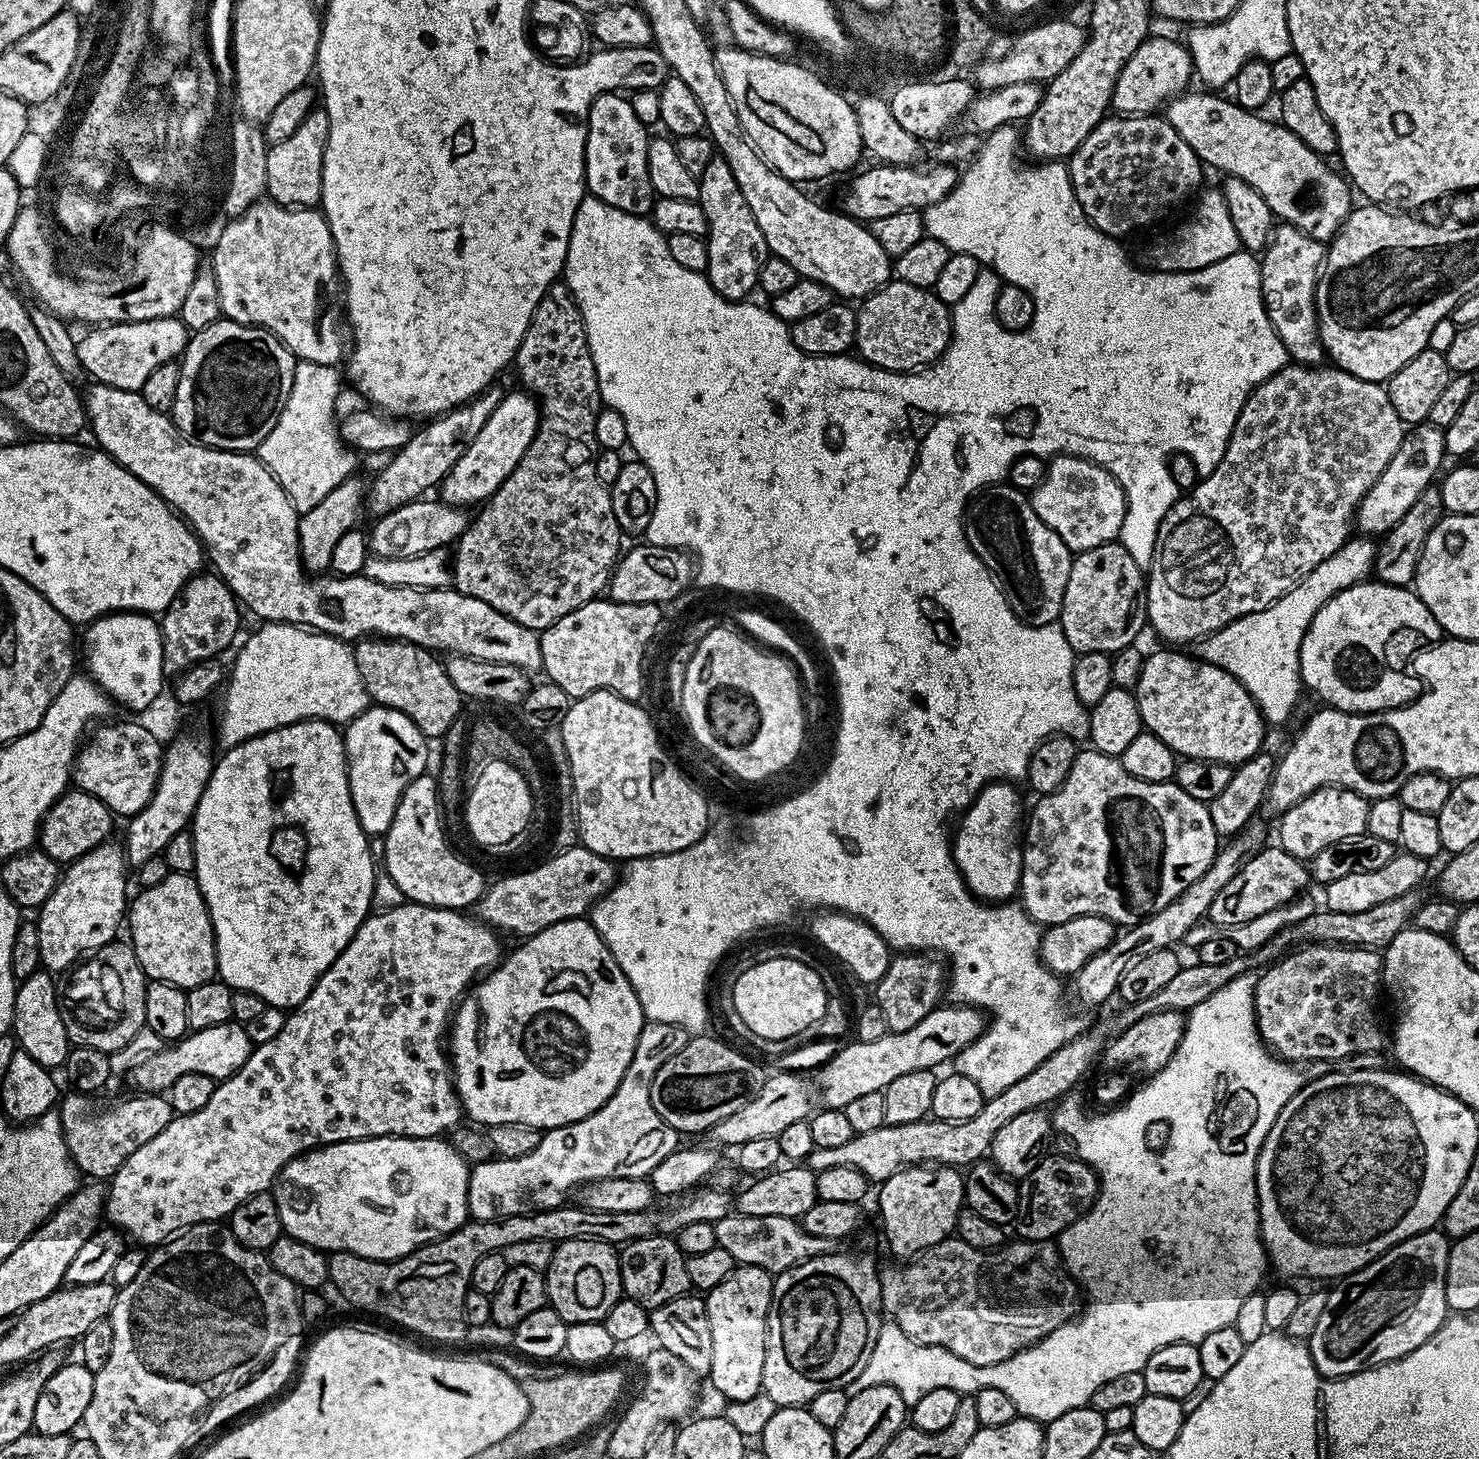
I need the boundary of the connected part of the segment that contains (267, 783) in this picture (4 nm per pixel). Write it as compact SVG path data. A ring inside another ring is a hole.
M299 720L281 728L270 730L261 736L250 738L238 746L227 749L224 757L212 765L206 790L192 816L190 831L196 855L196 885L204 895L208 917L212 920L212 933L216 935L216 970L219 979L233 990L246 990L258 994L265 1005L291 1010L300 1005L312 993L322 973L346 950L354 938L358 926L370 914L373 907L372 894L375 890L378 868L372 865L374 853L369 844L368 833L362 830L354 802L350 798L348 785L348 760L344 757L344 738L337 725L326 720Z

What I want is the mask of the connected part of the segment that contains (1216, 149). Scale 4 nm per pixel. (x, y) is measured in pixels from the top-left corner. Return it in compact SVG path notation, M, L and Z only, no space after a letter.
M1208 90L1192 91L1168 101L1166 118L1186 138L1198 159L1207 167L1209 164L1225 172L1225 177L1254 186L1266 198L1273 217L1301 228L1316 240L1331 241L1354 207L1349 181L1283 124L1263 120L1260 114L1242 107L1235 99L1223 100L1220 97L1223 95Z

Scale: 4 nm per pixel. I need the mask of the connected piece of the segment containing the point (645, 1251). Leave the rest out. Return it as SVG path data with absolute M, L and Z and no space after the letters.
M647 1236L646 1238L638 1238L623 1245L619 1249L618 1255L620 1257L620 1287L623 1295L629 1300L638 1302L643 1308L649 1310L657 1308L674 1298L685 1295L689 1291L688 1261L683 1250L676 1245L673 1237Z

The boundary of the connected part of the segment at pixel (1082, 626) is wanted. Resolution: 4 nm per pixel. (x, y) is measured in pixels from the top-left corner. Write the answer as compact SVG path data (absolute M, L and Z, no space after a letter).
M1123 543L1094 546L1073 555L1058 621L1073 653L1120 652L1139 641L1140 631L1146 628L1147 619L1146 572L1138 566L1138 562L1134 562L1134 558L1130 558Z

